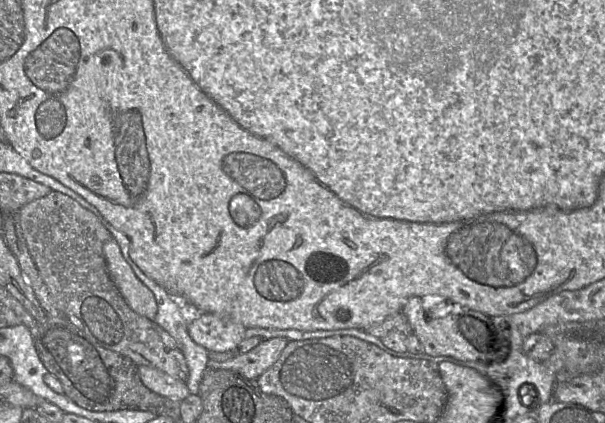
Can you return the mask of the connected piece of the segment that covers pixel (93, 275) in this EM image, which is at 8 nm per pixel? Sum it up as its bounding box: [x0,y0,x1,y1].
[19,191,189,382]

